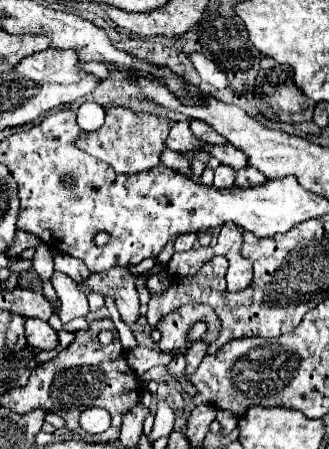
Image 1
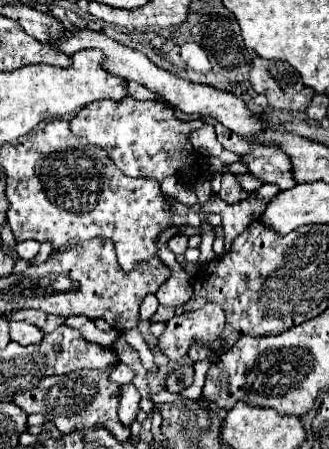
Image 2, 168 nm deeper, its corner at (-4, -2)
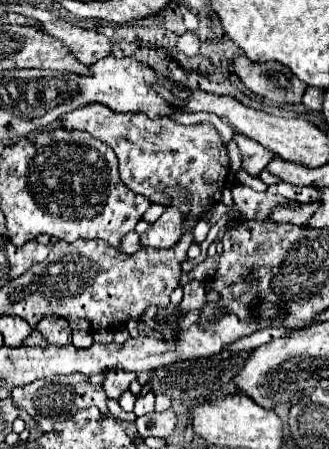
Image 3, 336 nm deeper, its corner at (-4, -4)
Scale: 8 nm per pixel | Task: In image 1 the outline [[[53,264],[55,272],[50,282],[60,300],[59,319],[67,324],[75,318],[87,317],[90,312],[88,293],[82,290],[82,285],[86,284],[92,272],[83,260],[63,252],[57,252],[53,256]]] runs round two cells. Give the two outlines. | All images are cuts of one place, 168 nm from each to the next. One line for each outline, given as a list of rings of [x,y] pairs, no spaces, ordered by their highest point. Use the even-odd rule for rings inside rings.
[[[57,252],[53,256],[53,264],[55,271],[64,272],[64,274],[69,275],[75,283],[79,283],[79,285],[86,284],[88,277],[91,276],[92,273],[83,260],[69,256],[69,254],[63,254],[63,252]]]
[[[61,271],[53,272],[50,280],[56,296],[60,300],[58,314],[63,324],[89,315],[88,293],[82,290],[82,285],[75,283],[69,275]]]

